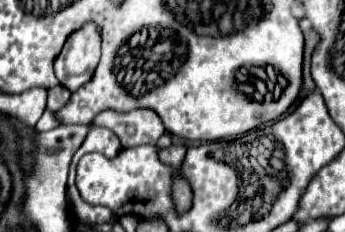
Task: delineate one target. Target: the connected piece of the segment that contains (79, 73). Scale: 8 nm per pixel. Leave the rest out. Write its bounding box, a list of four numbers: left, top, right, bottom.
[55,24,101,92]

